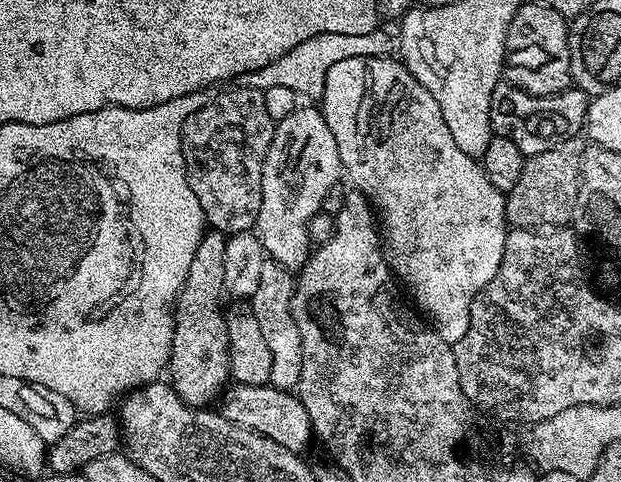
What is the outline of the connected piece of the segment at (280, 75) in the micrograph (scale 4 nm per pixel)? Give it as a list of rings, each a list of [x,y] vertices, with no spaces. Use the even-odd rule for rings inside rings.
[[[387,30],[378,32],[370,32],[369,34],[317,34],[305,38],[305,42],[301,42],[301,46],[293,46],[293,50],[289,50],[289,54],[281,54],[281,58],[277,58],[277,62],[269,62],[269,66],[261,66],[261,70],[253,70],[246,72],[237,77],[233,81],[236,88],[272,88],[273,86],[286,86],[288,90],[293,90],[300,97],[306,98],[308,101],[315,102],[322,97],[325,90],[325,74],[329,74],[329,70],[337,62],[342,62],[345,58],[361,58],[368,56],[369,58],[381,58],[382,56],[390,57],[393,52],[393,36],[387,33]]]

